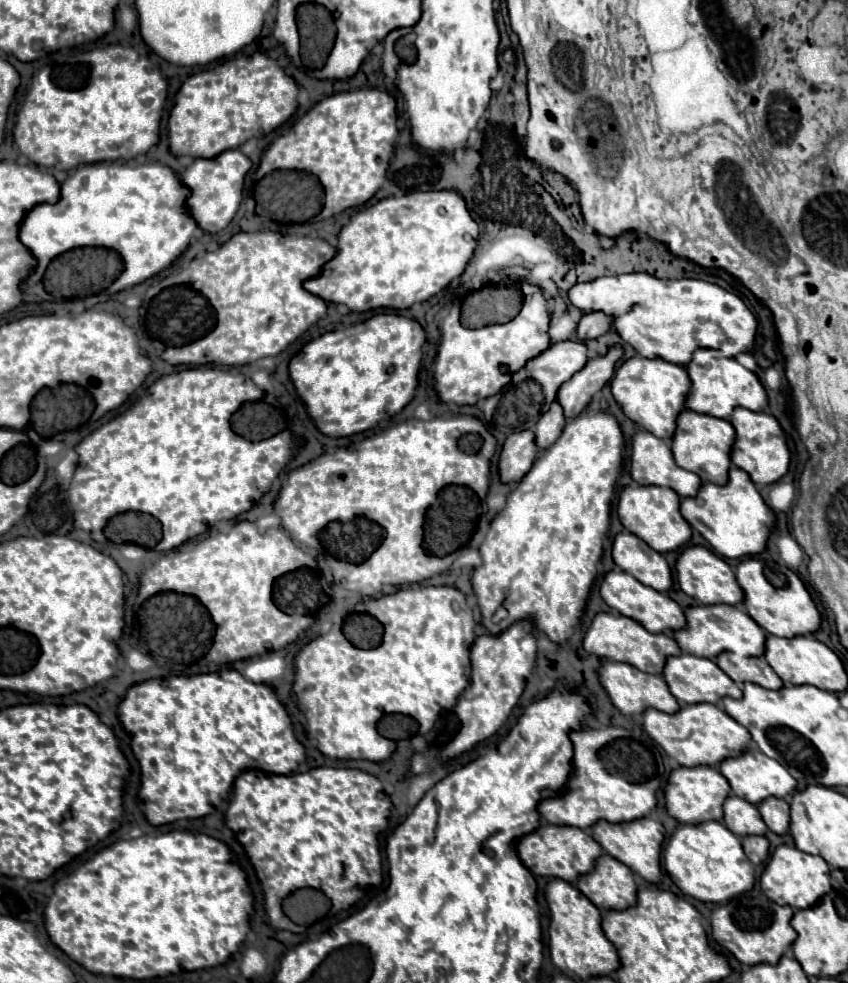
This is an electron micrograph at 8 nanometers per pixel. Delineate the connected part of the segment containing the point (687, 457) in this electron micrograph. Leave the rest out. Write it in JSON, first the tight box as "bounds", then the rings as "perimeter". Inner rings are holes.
{"bounds":[671,409,735,485],"perimeter":[[[683,409],[677,417],[677,429],[671,439],[671,451],[679,467],[697,473],[703,481],[723,485],[727,481],[727,471],[731,467],[733,439],[735,439],[735,429],[729,421]]]}

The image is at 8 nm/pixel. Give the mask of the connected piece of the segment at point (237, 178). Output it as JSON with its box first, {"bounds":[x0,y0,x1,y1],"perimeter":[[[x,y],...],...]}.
{"bounds":[181,149,251,233],"perimeter":[[[229,149],[215,159],[195,159],[193,165],[181,173],[181,183],[191,191],[191,195],[185,201],[185,207],[203,231],[217,233],[229,225],[229,221],[239,209],[243,179],[249,167],[251,161],[241,151]]]}

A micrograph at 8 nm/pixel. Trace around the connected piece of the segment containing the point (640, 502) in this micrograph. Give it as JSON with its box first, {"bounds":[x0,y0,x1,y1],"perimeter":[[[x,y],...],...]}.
{"bounds":[617,485,691,553],"perimeter":[[[627,485],[621,491],[617,513],[625,529],[641,537],[645,543],[649,543],[649,547],[653,547],[659,553],[675,551],[691,539],[691,527],[689,523],[685,523],[685,519],[679,513],[679,495],[669,487],[659,487],[659,485],[631,487]]]}

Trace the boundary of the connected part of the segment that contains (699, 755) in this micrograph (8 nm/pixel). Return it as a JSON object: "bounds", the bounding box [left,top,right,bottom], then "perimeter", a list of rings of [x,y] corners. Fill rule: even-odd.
{"bounds":[643,703,751,767],"perimeter":[[[713,703],[683,705],[677,713],[663,713],[657,709],[647,709],[643,713],[643,727],[647,735],[655,743],[659,743],[665,749],[665,753],[683,767],[719,765],[727,757],[741,755],[751,743],[749,731]]]}

